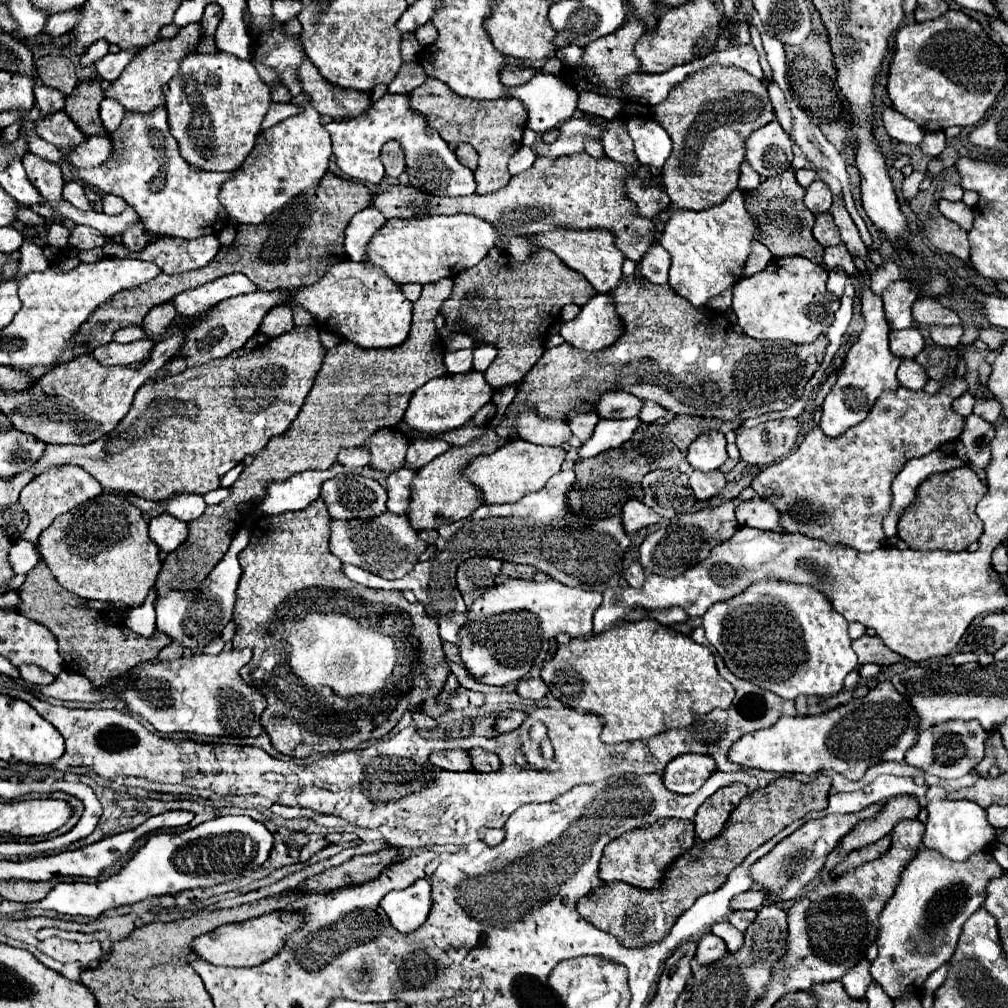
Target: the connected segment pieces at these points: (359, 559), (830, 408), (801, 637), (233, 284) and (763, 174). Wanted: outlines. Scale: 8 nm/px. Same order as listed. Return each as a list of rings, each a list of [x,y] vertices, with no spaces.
[[[382,512],[372,520],[330,520],[330,532],[330,552],[334,556],[346,564],[354,564],[388,580],[402,578],[428,548],[428,542],[418,536],[406,516],[396,516],[390,512]]]
[[[862,286],[862,316],[866,320],[866,326],[860,332],[856,344],[850,348],[842,372],[838,374],[836,384],[832,386],[830,394],[826,396],[826,400],[822,404],[820,428],[830,438],[836,438],[842,432],[846,432],[850,426],[862,422],[868,416],[874,402],[878,400],[878,396],[884,392],[884,388],[896,390],[900,386],[900,382],[896,378],[896,370],[898,370],[902,358],[894,356],[889,350],[890,326],[884,318],[882,300],[868,286]]]
[[[758,580],[756,584],[750,584],[742,594],[734,596],[732,600],[724,600],[724,602],[718,602],[716,606],[710,606],[708,612],[702,616],[702,626],[706,630],[706,640],[718,650],[718,654],[722,656],[724,664],[728,666],[728,670],[742,678],[742,680],[748,680],[748,682],[754,682],[756,686],[760,688],[766,688],[770,692],[774,692],[776,696],[784,698],[784,700],[794,700],[798,694],[804,694],[804,696],[834,696],[838,694],[842,688],[844,688],[844,678],[858,666],[858,660],[856,660],[856,654],[854,650],[850,648],[850,636],[848,636],[848,622],[844,620],[842,614],[838,614],[832,604],[828,602],[826,596],[822,596],[816,588],[812,586],[804,586],[804,584],[788,584],[788,582],[780,582],[780,580]]]
[[[230,274],[230,276],[222,276],[214,282],[208,282],[200,288],[192,288],[186,290],[182,294],[178,294],[172,302],[178,310],[178,314],[182,316],[200,316],[212,308],[216,308],[216,304],[240,296],[240,294],[250,294],[256,292],[256,284],[252,280],[248,280],[248,276],[244,274]]]
[[[772,120],[766,128],[754,130],[754,134],[746,140],[746,162],[764,180],[788,170],[792,158],[792,140],[776,120]]]

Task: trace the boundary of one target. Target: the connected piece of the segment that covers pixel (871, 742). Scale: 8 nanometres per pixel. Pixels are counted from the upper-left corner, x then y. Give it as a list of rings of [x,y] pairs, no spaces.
[[[890,680],[880,682],[874,690],[870,690],[868,696],[860,700],[852,700],[844,706],[832,708],[824,714],[818,716],[782,716],[776,726],[766,728],[766,730],[756,730],[750,734],[744,734],[740,740],[736,740],[728,752],[728,758],[732,762],[742,764],[744,768],[760,768],[760,770],[770,770],[770,772],[780,772],[780,774],[816,774],[822,770],[836,770],[844,774],[848,780],[860,780],[870,766],[876,762],[884,760],[904,760],[904,754],[912,744],[916,744],[918,728],[916,728],[916,712],[912,712],[912,704],[896,692],[894,684]]]

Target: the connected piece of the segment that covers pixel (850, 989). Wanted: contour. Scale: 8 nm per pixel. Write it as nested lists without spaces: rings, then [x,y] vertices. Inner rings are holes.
[[[862,960],[858,962],[852,970],[848,970],[842,978],[844,990],[848,992],[850,998],[854,1000],[862,1000],[866,996],[868,984],[872,984],[872,976],[870,976],[870,962]]]

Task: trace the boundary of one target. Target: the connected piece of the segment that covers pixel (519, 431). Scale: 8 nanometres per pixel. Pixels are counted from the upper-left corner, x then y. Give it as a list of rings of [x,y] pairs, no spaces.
[[[520,412],[520,416],[516,416],[516,428],[512,428],[512,432],[516,432],[516,436],[522,440],[546,446],[564,446],[572,436],[566,422],[544,420],[536,416],[536,412]]]

